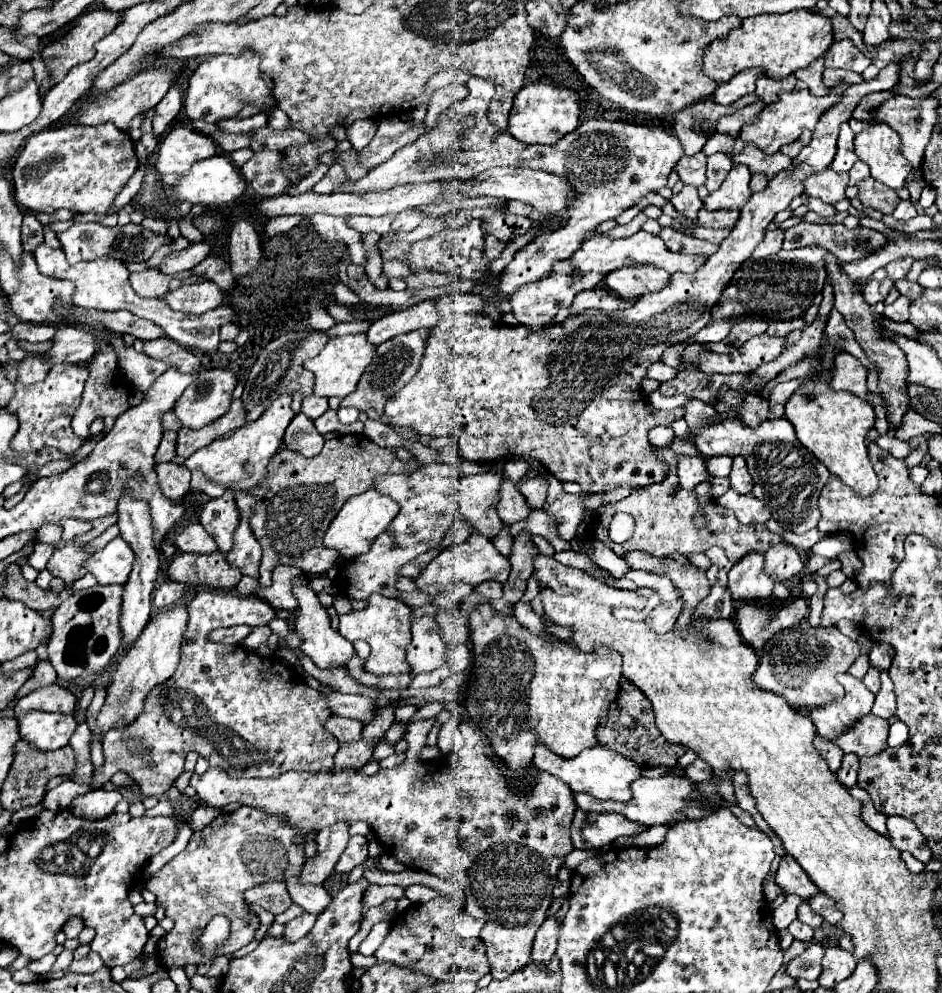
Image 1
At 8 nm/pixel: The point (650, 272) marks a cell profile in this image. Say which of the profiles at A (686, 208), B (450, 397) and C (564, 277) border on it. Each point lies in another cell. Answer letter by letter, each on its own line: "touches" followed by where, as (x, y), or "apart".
A: apart
B: touches (654, 292)
C: touches (638, 265)

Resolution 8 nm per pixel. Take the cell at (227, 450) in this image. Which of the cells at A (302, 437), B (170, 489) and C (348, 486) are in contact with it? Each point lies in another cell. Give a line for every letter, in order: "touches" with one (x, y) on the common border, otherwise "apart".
A: touches (285, 429)
B: touches (190, 475)
C: touches (266, 468)

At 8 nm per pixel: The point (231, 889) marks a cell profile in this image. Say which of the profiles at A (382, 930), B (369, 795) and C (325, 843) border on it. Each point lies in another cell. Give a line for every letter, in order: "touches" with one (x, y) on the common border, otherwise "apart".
A: apart
B: touches (274, 814)
C: touches (302, 867)

